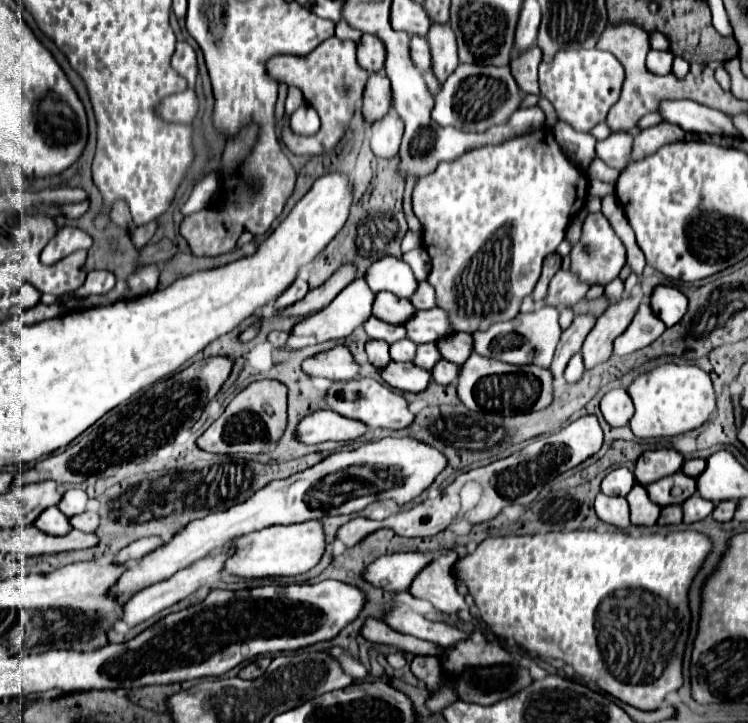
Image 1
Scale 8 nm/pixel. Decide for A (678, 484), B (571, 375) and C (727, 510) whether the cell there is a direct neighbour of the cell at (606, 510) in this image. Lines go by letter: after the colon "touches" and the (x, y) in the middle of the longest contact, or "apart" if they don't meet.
A: apart
B: apart
C: apart

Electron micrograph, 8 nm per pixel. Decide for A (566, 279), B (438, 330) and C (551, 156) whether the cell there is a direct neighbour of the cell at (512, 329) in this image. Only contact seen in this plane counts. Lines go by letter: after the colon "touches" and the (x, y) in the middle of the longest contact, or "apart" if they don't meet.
A: touches (550, 305)
B: apart
C: touches (497, 322)

